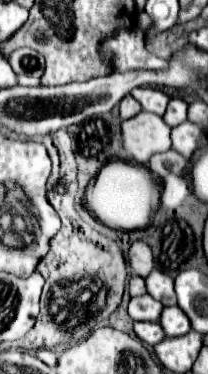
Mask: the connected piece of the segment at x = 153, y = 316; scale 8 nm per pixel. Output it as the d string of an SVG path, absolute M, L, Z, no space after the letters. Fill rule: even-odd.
M150 294L144 296L136 296L130 300L128 304L128 314L132 320L148 320L148 322L156 322L160 312L162 312L162 304L158 300L154 300Z

